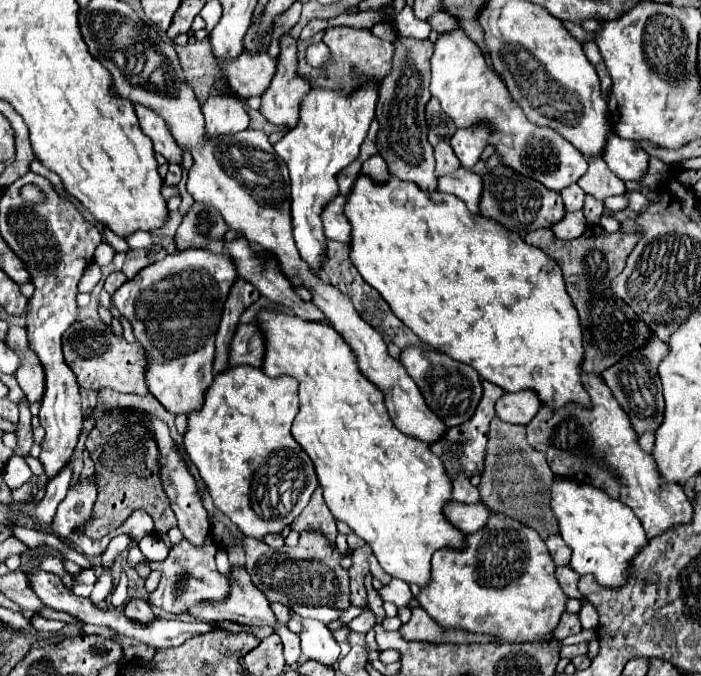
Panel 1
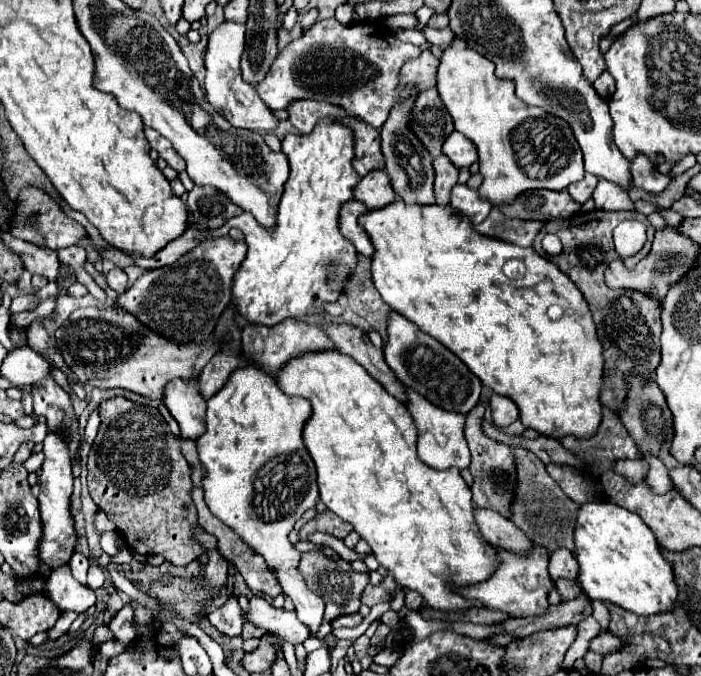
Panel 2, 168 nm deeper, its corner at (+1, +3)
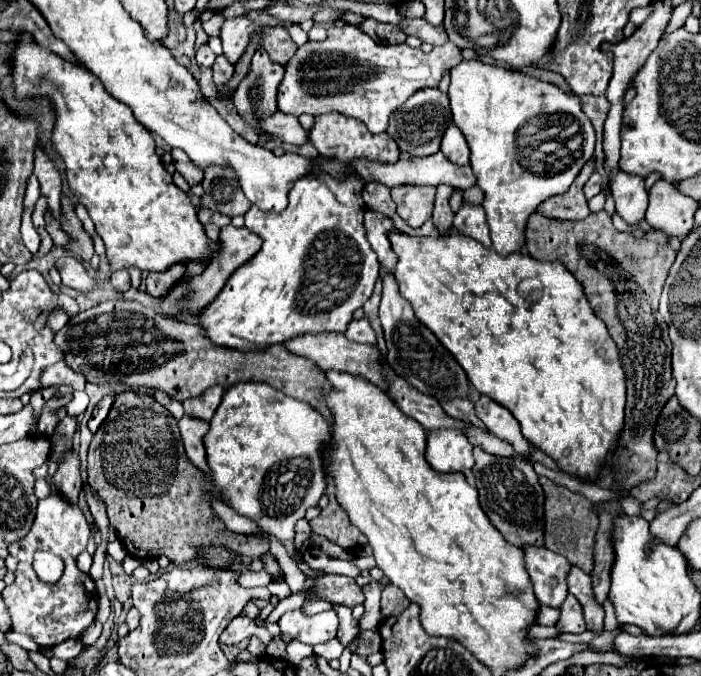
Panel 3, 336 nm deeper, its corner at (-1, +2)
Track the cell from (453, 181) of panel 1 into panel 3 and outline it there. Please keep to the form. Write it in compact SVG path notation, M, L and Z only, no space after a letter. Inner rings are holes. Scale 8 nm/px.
M462 202L462 206L458 208L458 212L454 216L454 226L458 228L460 234L478 240L486 248L492 246L488 222L486 222L486 216L484 216L484 208L480 208L478 204Z

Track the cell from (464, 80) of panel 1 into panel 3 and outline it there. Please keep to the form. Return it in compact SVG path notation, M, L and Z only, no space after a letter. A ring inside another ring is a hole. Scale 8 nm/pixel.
M462 60L456 68L452 68L448 96L454 124L462 130L472 152L470 164L478 180L476 186L484 192L482 206L490 226L492 248L498 250L498 254L516 252L524 242L526 220L536 210L536 206L550 196L564 194L584 164L592 160L596 144L594 128L588 116L582 112L580 100L576 96L564 94L556 84L532 78L522 72L506 70L504 66L484 64L482 60ZM566 126L578 126L578 132L574 136L566 136Z

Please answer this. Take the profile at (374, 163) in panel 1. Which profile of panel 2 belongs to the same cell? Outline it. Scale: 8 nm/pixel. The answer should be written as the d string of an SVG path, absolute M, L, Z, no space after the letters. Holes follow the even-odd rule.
M376 169L362 177L362 181L354 189L354 197L372 211L372 209L382 209L384 205L390 205L396 199L396 193L392 191L386 171Z

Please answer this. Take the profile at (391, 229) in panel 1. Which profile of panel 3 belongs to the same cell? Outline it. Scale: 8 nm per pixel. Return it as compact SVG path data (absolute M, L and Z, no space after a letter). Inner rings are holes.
M388 232L388 240L392 244L392 250L398 256L398 262L396 262L396 268L394 268L392 276L398 282L400 296L406 298L412 304L412 310L414 310L416 318L426 328L430 328L436 334L436 338L454 354L458 364L468 372L470 384L480 394L486 394L492 400L496 400L502 406L506 406L514 414L514 418L520 422L524 438L532 446L540 448L550 458L554 458L562 472L568 472L568 474L574 474L574 476L594 478L598 468L604 464L606 454L616 446L616 432L620 432L620 424L624 424L626 380L624 380L624 372L622 372L622 366L620 366L616 344L610 338L604 322L588 306L584 290L582 290L580 282L572 276L572 272L568 272L568 268L564 268L564 264L560 264L560 262L540 262L540 260L536 260L536 258L532 258L528 254L522 254L522 252L512 252L508 256L502 256L494 248L484 248L482 244L478 244L478 240L472 240L470 236L464 236L464 234L410 236L410 234L404 234L404 232ZM524 280L536 280L536 282L540 282L540 284L534 284L532 296L528 296L528 298L524 298L520 294L520 284Z

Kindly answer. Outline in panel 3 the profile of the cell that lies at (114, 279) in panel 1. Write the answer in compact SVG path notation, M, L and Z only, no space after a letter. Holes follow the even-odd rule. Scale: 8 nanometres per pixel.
M116 270L116 272L112 272L110 282L112 282L112 286L114 286L118 292L126 292L126 290L130 288L130 276L128 276L126 270Z

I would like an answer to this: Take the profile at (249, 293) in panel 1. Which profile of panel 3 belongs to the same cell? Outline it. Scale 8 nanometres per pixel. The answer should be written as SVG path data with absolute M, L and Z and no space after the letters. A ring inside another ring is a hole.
M214 384L212 388L208 388L202 396L196 396L196 398L188 398L184 400L184 412L188 416L194 416L194 418L202 418L202 420L210 420L222 400L222 394L224 394L224 386L220 384Z

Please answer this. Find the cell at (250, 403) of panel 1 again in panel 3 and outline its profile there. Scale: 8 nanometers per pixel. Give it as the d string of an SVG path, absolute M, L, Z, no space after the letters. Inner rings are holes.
M264 382L230 386L204 436L210 478L220 490L222 502L254 520L262 534L276 536L296 564L300 564L300 556L294 546L294 526L308 508L318 506L324 494L320 454L328 442L330 424L316 408L284 396Z

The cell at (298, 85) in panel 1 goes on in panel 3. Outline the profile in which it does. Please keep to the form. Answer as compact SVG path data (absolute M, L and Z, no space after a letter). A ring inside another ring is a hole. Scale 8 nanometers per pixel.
M326 112L320 116L314 116L314 126L308 132L310 142L322 156L336 156L340 162L354 162L354 160L370 160L370 162L388 162L394 164L400 158L400 148L388 136L386 132L382 134L372 134L368 128L350 116L344 116L340 112Z

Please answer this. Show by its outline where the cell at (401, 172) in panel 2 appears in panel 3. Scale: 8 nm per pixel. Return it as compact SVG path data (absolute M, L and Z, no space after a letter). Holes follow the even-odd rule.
M396 186L392 188L392 200L398 206L398 216L408 226L418 228L432 218L434 186Z

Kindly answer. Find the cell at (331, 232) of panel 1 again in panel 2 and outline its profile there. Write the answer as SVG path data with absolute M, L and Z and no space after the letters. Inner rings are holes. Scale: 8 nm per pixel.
M348 201L342 205L340 211L340 231L346 239L350 239L354 243L354 247L358 249L358 253L370 257L374 255L374 245L370 243L370 237L366 235L366 231L362 231L358 219L362 215L366 215L368 207L360 201Z

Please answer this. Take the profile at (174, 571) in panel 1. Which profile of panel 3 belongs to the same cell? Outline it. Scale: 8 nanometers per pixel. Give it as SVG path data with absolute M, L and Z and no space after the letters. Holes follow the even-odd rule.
M236 616L224 628L224 632L220 636L220 644L238 644L250 636L257 636L265 645L268 645L272 638L265 626L254 624L248 616Z

